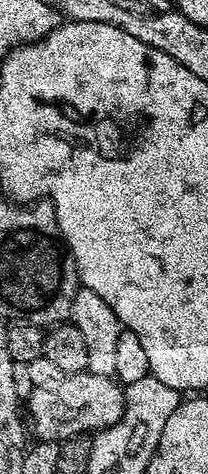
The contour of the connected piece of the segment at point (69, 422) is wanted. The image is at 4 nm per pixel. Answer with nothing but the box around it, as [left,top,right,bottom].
[28,371,126,442]

